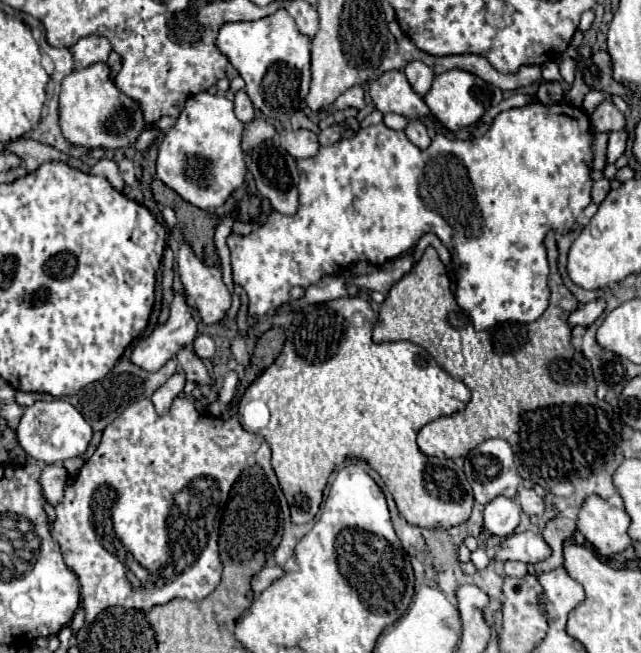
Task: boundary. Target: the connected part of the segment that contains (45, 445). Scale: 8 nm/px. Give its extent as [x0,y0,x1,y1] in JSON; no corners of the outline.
[17,398,93,464]

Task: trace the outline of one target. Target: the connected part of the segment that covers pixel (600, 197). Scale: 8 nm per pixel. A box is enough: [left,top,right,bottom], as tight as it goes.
[591,178,611,206]

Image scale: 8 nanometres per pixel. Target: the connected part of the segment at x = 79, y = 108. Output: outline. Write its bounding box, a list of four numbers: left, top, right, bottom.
[61,62,145,150]

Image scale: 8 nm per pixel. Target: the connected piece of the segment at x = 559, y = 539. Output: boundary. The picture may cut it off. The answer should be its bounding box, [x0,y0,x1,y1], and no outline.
[543,518,575,568]

